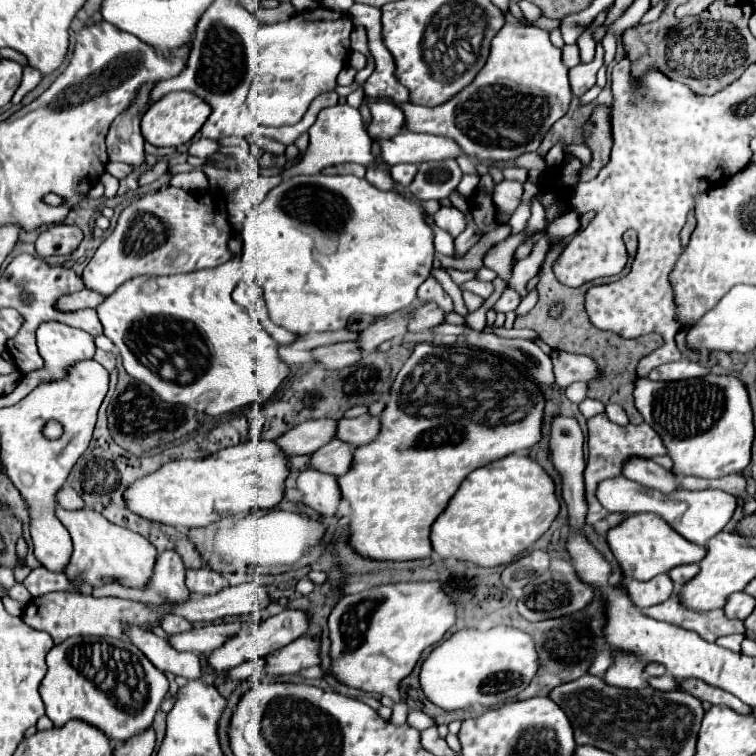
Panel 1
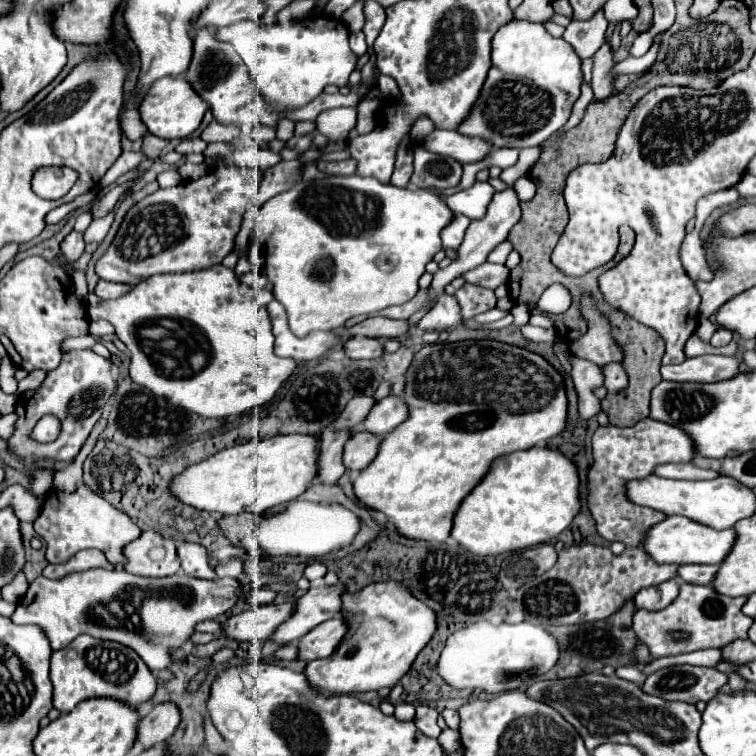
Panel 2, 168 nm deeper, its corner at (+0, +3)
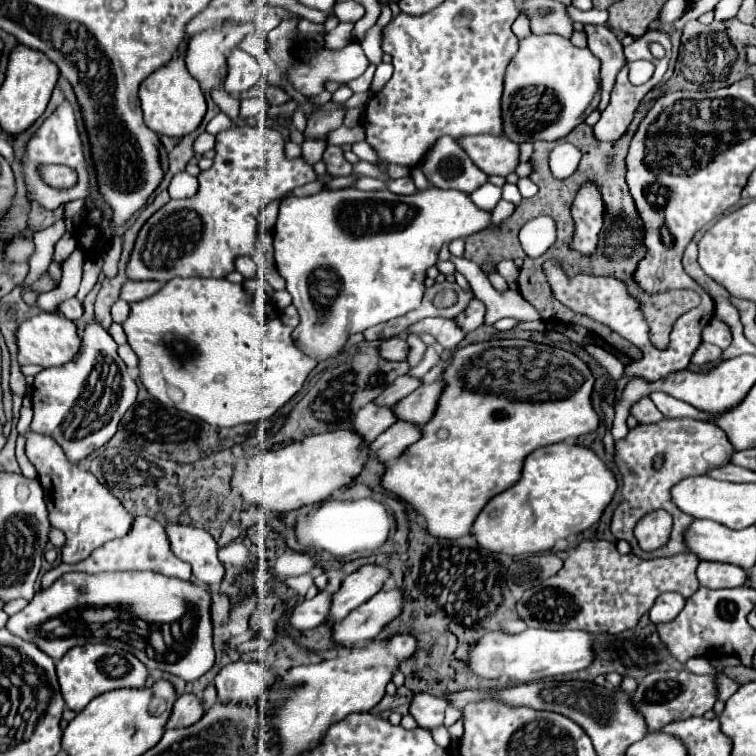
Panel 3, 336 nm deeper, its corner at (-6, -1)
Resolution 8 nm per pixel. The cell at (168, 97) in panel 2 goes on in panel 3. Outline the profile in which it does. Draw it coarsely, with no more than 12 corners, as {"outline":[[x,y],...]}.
{"outline":[[183,56],[139,88],[145,124],[171,138],[195,132],[205,96]]}

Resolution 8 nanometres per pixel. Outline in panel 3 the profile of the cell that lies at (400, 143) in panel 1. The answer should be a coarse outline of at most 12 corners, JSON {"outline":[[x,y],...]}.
{"outline":[[463,136],[457,144],[487,176],[507,176],[519,144],[503,136]]}

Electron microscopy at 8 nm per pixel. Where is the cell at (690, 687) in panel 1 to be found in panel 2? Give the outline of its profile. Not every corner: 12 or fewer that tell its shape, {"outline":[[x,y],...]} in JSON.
{"outline":[[683,664],[649,674],[641,690],[667,702],[709,702],[727,676]]}

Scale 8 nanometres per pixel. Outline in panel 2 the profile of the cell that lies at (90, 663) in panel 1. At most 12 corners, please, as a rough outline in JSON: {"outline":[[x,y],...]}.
{"outline":[[75,638],[51,654],[53,706],[141,706],[157,678],[131,648]]}

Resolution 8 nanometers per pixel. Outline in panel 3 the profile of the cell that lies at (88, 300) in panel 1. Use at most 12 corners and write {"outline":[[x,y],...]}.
{"outline":[[161,282],[123,284],[119,296],[125,302],[137,302],[155,294]]}

